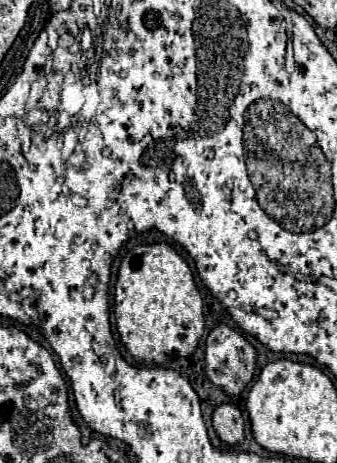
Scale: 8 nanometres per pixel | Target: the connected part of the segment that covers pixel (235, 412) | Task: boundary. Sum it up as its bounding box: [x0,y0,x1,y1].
[213,404,243,446]

